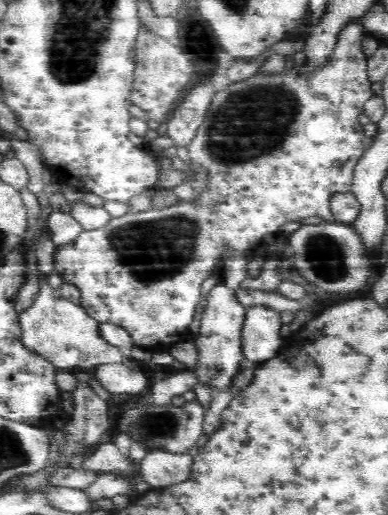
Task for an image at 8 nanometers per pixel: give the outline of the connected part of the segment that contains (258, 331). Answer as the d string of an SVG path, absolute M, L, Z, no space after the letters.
M265 305L246 308L242 328L244 357L247 364L269 360L279 348L280 336L279 311Z

